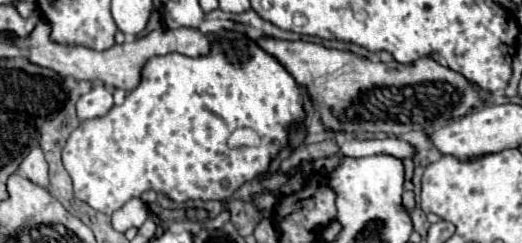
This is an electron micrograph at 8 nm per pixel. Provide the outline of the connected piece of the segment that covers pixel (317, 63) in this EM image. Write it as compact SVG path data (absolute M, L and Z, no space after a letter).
M259 38L255 40L259 48L267 54L277 58L289 74L295 78L297 84L303 84L317 106L321 122L325 128L333 132L347 132L347 134L363 134L363 132L385 132L385 134L405 134L419 128L431 128L439 124L447 124L453 118L465 116L471 108L479 108L479 90L473 88L461 74L443 68L431 58L419 58L413 64L399 64L399 62L371 62L347 50L333 50L321 44L305 42L303 40L279 40L275 38Z

